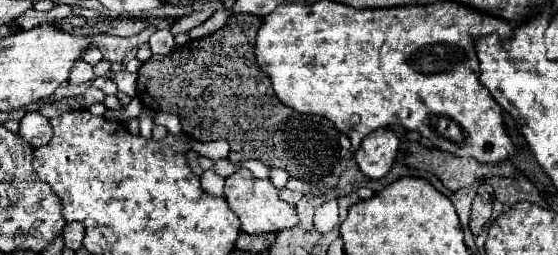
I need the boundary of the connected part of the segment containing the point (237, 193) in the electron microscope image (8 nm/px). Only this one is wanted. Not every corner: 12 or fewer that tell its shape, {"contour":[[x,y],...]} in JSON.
{"contour":[[248,169],[226,177],[224,197],[244,233],[298,223],[268,179]]}

